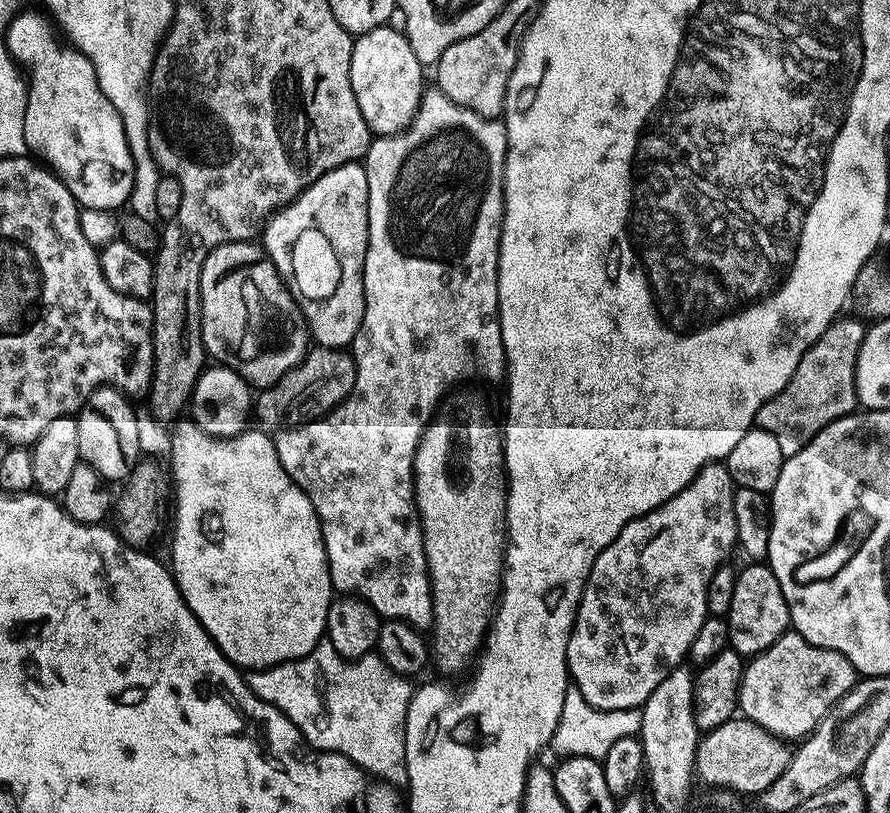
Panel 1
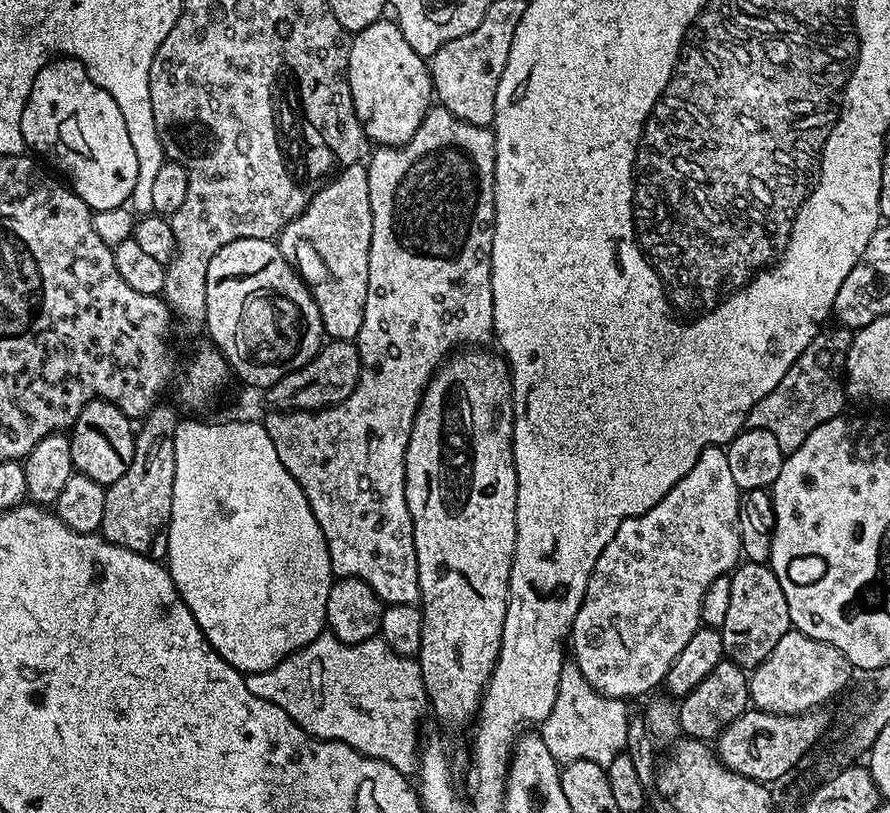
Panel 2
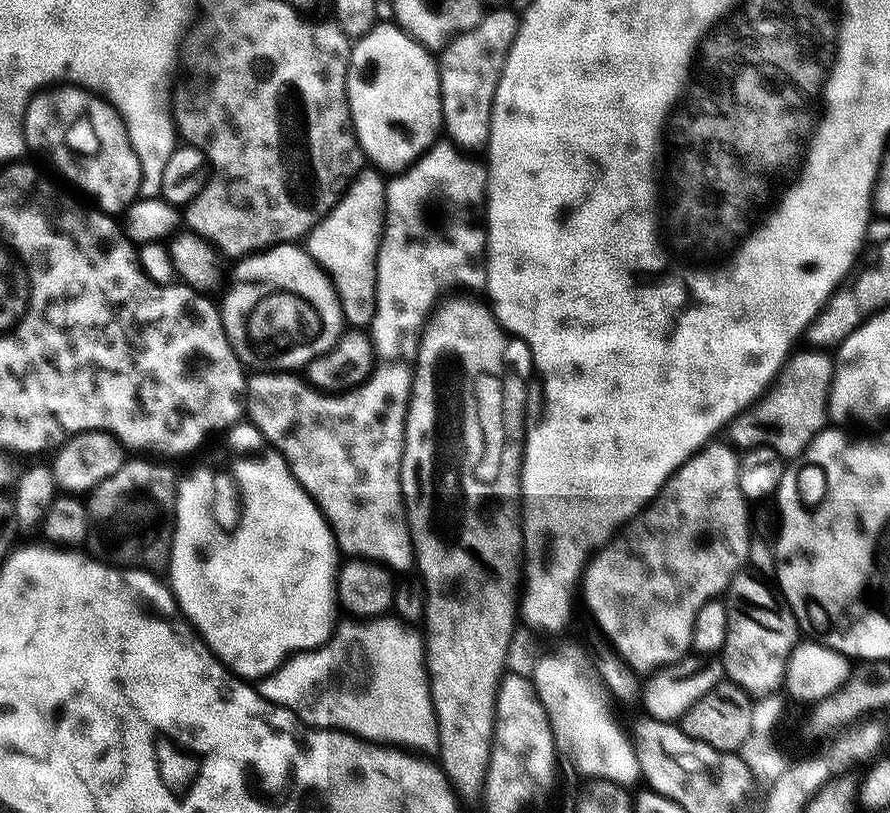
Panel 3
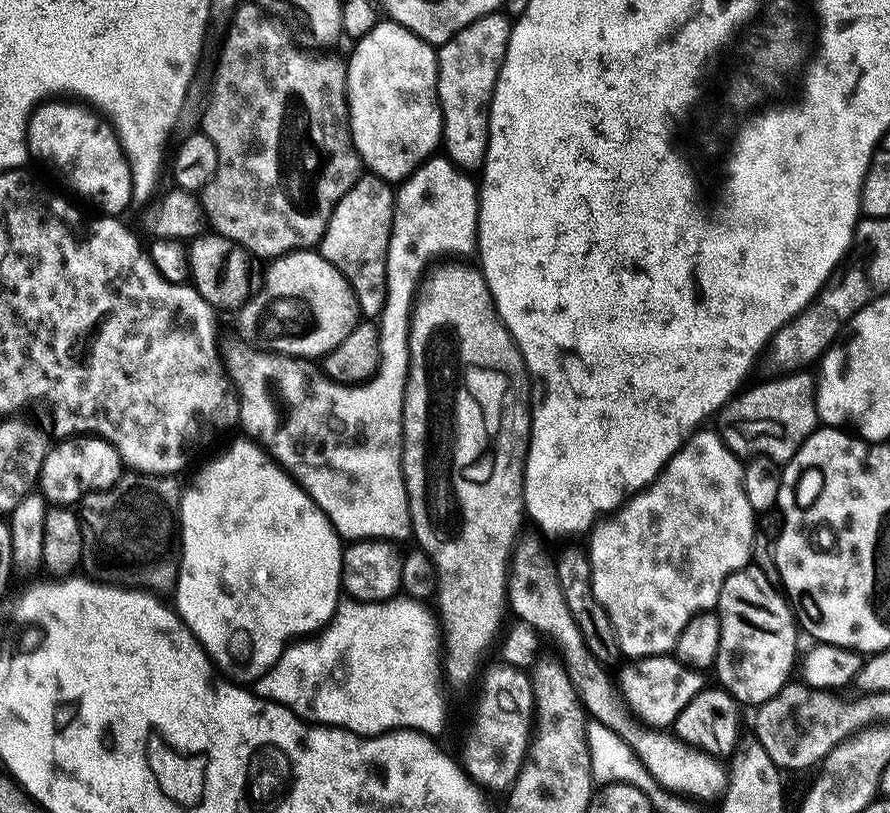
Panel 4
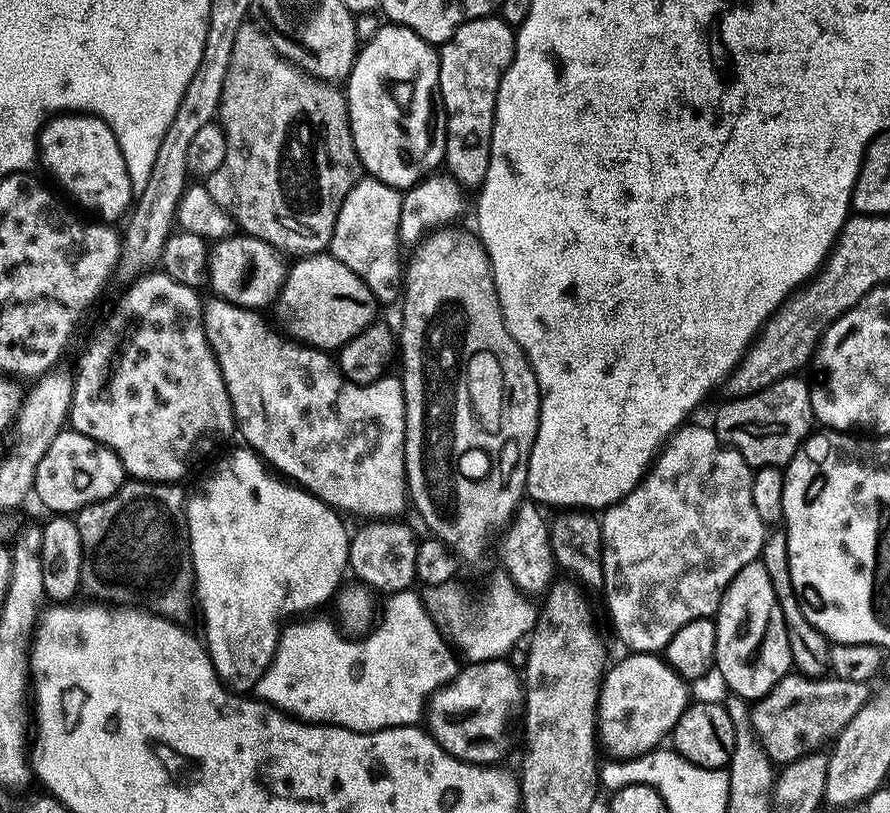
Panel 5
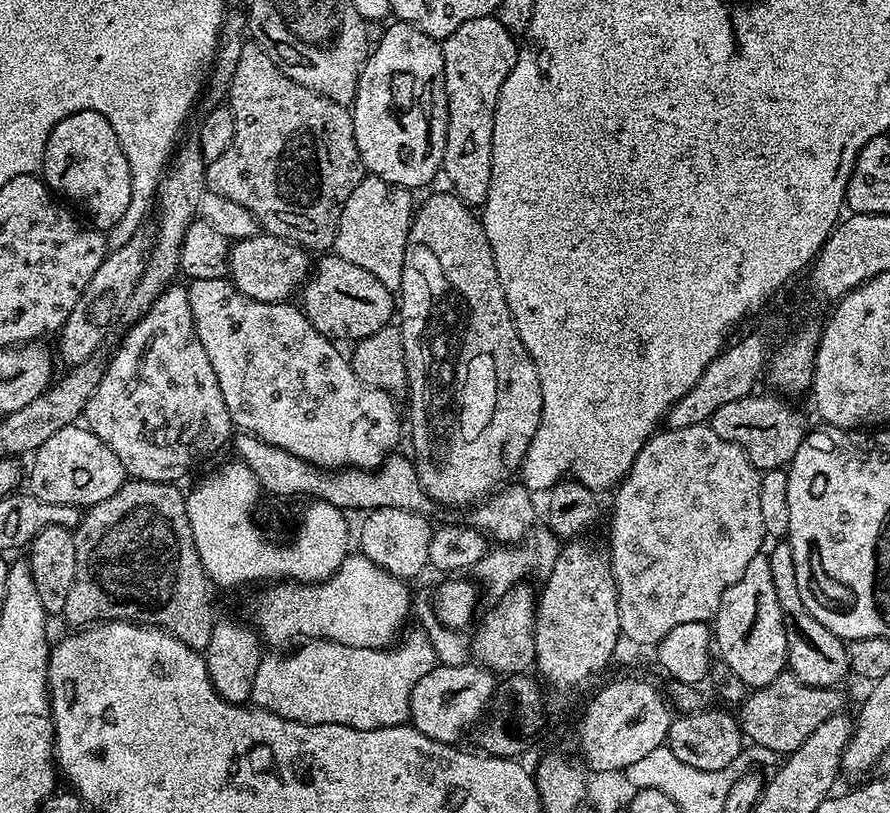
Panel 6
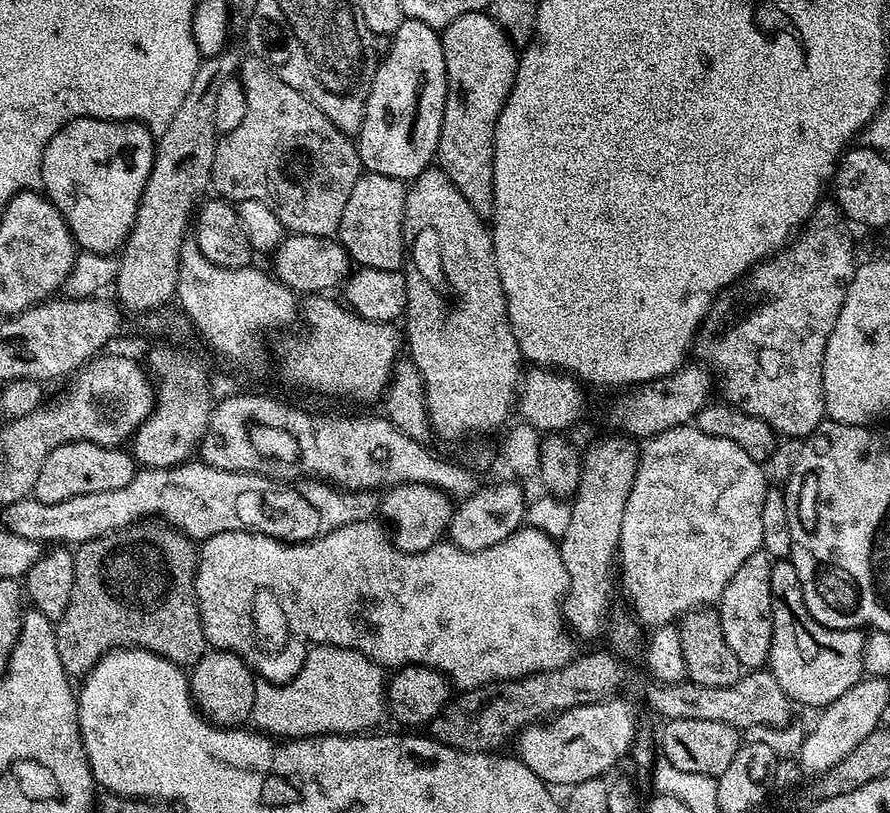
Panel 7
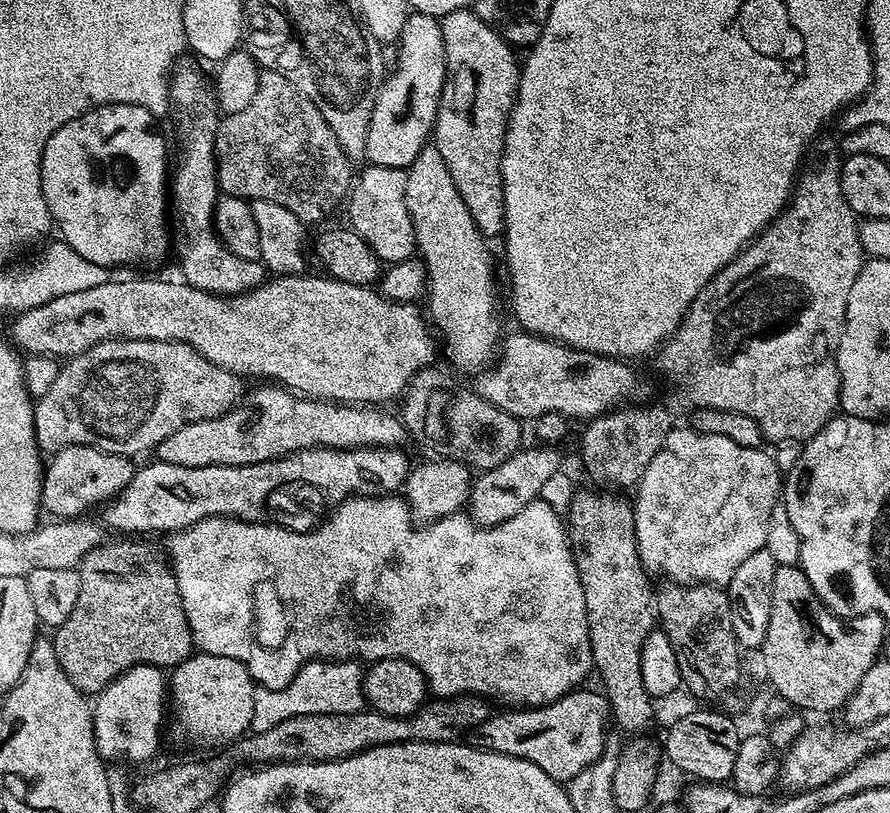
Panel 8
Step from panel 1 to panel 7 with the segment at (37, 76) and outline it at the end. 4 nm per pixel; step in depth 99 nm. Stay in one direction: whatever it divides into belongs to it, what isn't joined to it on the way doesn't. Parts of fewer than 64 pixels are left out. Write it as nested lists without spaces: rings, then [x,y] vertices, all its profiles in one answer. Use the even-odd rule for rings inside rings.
[[[81,116],[79,120],[62,126],[62,130],[50,138],[40,167],[42,192],[63,214],[72,237],[85,253],[112,254],[127,240],[142,190],[150,178],[155,153],[153,133],[135,120],[95,120],[93,116]]]

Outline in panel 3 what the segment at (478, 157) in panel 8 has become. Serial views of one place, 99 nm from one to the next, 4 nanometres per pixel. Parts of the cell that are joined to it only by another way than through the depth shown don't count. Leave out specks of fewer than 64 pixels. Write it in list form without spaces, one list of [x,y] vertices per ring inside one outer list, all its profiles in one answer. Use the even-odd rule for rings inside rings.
[[[501,6],[495,10],[489,10],[489,12],[484,15],[482,18],[482,22],[478,22],[478,26],[474,26],[470,30],[466,30],[460,36],[455,36],[446,45],[445,48],[439,53],[438,56],[438,67],[440,70],[440,109],[442,110],[442,114],[444,115],[444,119],[442,121],[443,131],[448,132],[447,139],[451,141],[451,143],[459,146],[464,150],[472,150],[468,148],[480,148],[483,149],[485,145],[488,143],[488,135],[490,134],[490,118],[492,117],[492,107],[494,106],[494,94],[498,90],[498,82],[500,81],[500,75],[502,74],[502,70],[504,69],[504,63],[506,62],[506,58],[508,57],[508,52],[512,49],[512,43],[514,42],[514,38],[516,37],[516,30],[518,27],[518,16],[515,11],[507,12],[507,7]]]

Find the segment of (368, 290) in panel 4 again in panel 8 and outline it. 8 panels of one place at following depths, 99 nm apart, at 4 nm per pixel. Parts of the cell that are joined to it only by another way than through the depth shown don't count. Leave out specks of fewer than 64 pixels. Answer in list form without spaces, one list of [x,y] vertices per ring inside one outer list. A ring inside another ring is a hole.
[[[368,164],[361,172],[359,169],[346,197],[347,223],[376,257],[388,266],[410,259],[416,252],[414,226],[410,222],[410,210],[406,210],[407,177],[403,168]]]

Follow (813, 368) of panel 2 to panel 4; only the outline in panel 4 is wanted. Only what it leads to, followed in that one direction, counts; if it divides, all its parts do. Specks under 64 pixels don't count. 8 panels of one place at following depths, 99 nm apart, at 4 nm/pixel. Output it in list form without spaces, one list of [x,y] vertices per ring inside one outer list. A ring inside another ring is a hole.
[[[792,370],[777,380],[745,387],[718,413],[718,431],[725,446],[741,458],[769,456],[777,462],[792,459],[818,427],[816,415],[816,380],[808,370]]]

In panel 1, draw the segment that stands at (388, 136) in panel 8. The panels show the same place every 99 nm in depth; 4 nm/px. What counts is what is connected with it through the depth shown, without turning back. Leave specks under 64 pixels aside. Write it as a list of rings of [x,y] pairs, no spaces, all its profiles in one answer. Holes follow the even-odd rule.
[[[383,26],[357,35],[352,42],[350,58],[350,86],[358,98],[358,110],[366,118],[369,128],[377,137],[401,132],[416,116],[420,98],[426,91],[425,65],[414,58],[410,42],[403,31]]]

